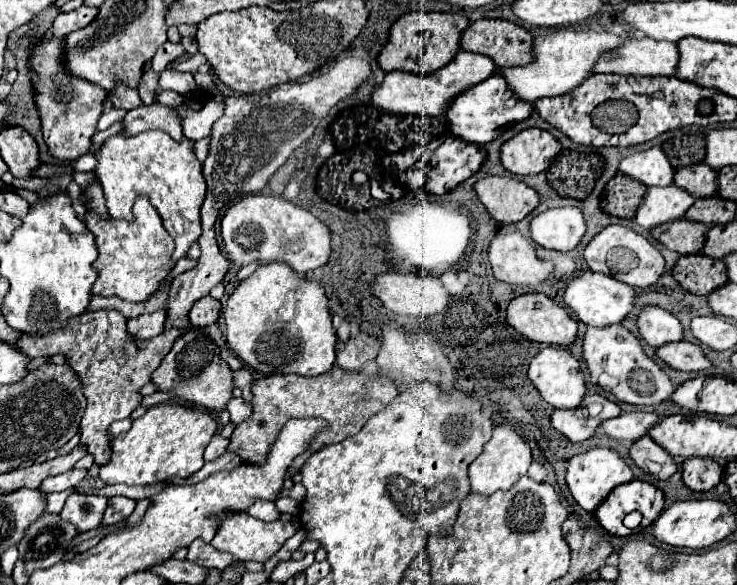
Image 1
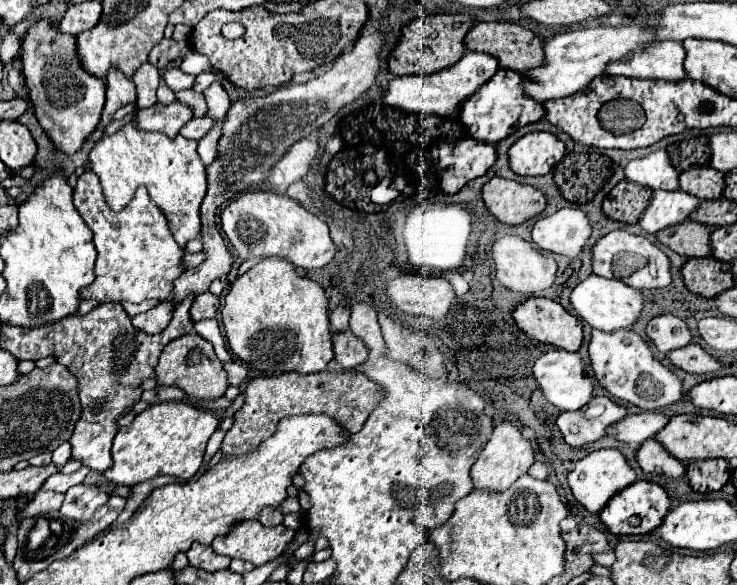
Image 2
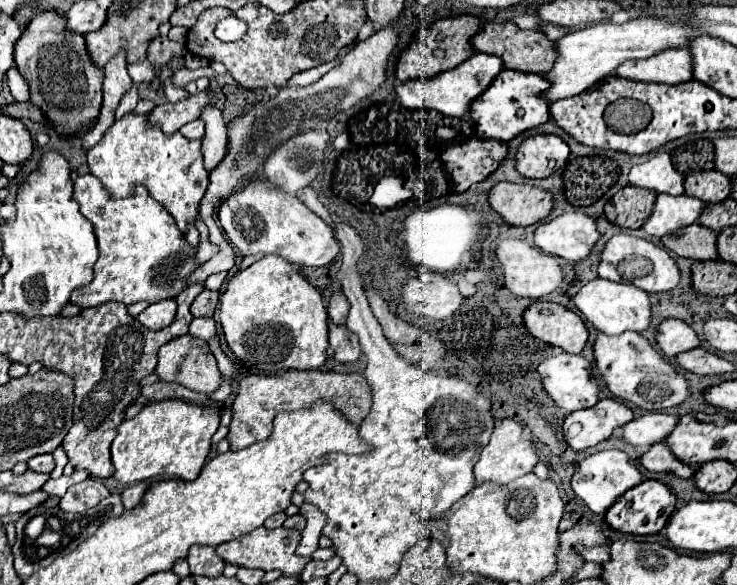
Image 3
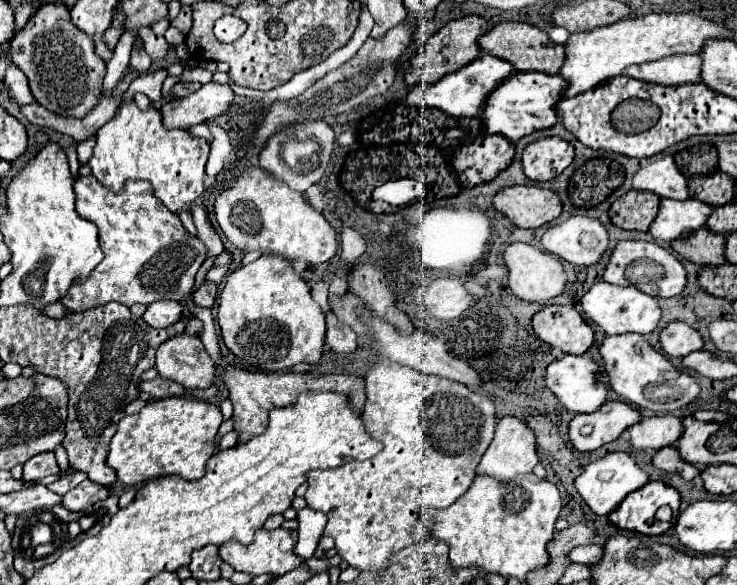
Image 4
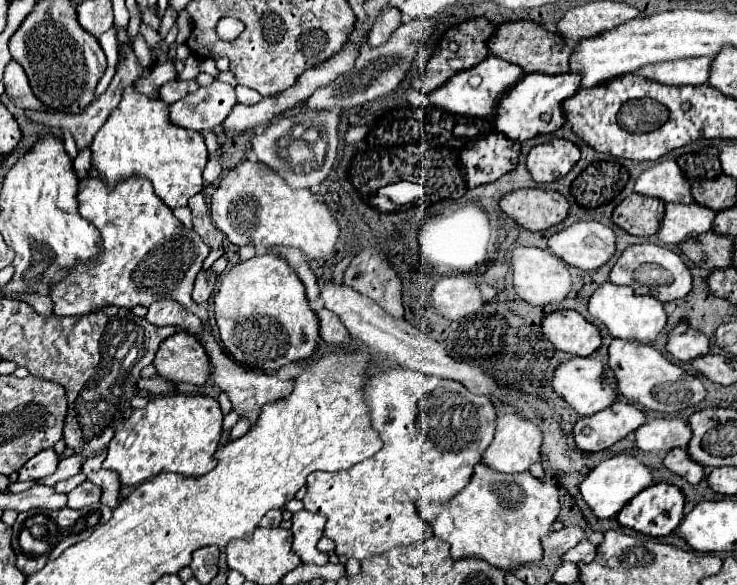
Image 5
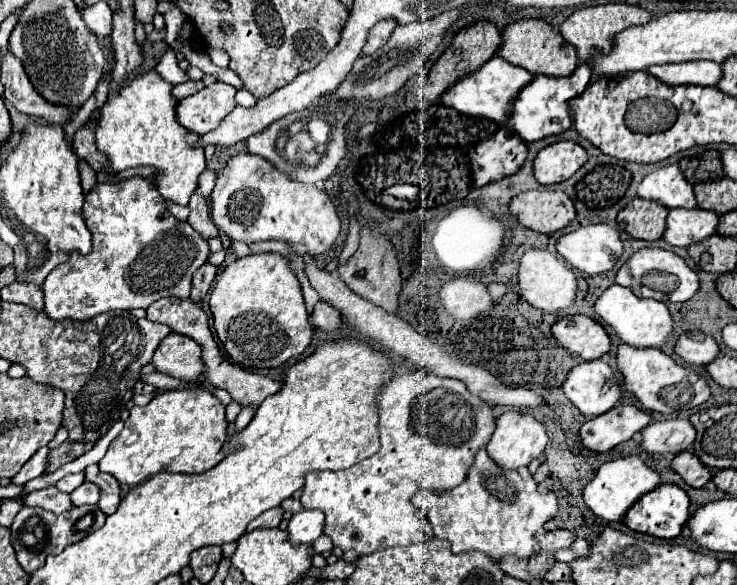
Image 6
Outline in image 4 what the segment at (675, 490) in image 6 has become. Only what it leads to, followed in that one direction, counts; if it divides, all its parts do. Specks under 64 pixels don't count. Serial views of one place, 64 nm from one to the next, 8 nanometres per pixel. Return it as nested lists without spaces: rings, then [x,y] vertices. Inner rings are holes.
[[[648,482],[644,488],[632,492],[620,508],[616,508],[608,518],[622,530],[632,530],[646,536],[664,534],[668,528],[674,526],[676,516],[680,510],[680,494],[676,488],[664,482]],[[660,506],[672,508],[672,520],[660,522],[656,518],[656,510]]]

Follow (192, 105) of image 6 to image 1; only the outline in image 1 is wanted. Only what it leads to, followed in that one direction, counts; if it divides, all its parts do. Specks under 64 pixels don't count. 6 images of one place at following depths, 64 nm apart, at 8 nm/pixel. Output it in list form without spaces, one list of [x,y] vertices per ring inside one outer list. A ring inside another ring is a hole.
[[[154,102],[150,106],[140,106],[140,108],[126,112],[124,132],[138,134],[138,132],[144,132],[144,130],[154,130],[154,128],[164,130],[174,140],[184,138],[178,110],[172,108],[172,106],[162,106],[162,104]]]

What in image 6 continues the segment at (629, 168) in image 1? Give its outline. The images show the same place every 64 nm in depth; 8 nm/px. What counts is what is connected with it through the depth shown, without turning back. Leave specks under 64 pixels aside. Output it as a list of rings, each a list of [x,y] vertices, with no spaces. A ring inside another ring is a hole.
[[[676,164],[662,166],[648,174],[638,188],[638,196],[644,200],[654,200],[666,208],[696,208],[694,188],[684,180]]]

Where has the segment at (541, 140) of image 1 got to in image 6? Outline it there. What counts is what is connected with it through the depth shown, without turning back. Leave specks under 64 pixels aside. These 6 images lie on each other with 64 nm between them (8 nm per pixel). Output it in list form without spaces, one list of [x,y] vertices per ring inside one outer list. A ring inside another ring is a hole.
[[[556,142],[538,152],[534,174],[540,184],[558,184],[568,180],[586,162],[586,150],[576,142]]]

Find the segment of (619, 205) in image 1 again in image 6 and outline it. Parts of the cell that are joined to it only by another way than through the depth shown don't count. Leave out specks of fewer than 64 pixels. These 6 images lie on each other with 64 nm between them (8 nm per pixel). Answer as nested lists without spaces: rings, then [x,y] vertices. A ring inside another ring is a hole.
[[[634,198],[618,214],[618,224],[632,238],[654,242],[654,240],[660,240],[664,234],[666,216],[668,216],[668,210],[664,206],[660,206],[652,200]]]

